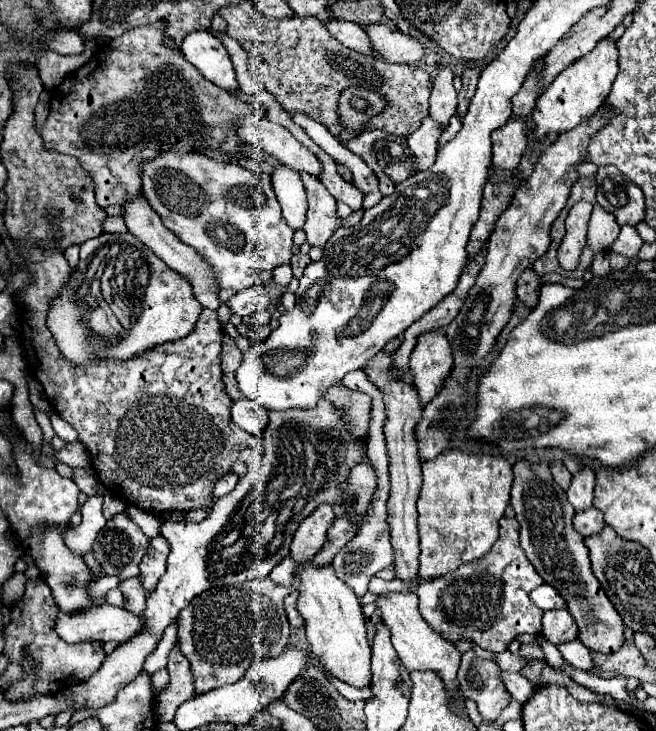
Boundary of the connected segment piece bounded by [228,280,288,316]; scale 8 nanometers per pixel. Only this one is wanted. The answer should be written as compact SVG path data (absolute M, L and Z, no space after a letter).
M270 280L268 284L256 284L252 288L236 292L230 298L228 306L232 308L234 314L248 316L258 310L266 310L270 306L272 298L280 298L284 292L288 292L286 286L278 286L274 280Z

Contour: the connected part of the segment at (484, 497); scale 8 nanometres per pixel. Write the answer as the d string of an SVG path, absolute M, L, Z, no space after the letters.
M444 452L434 460L422 462L424 486L418 498L418 528L420 528L420 578L438 578L458 566L486 556L498 538L498 520L510 502L512 486L512 466L504 458L486 454L464 454L464 452Z

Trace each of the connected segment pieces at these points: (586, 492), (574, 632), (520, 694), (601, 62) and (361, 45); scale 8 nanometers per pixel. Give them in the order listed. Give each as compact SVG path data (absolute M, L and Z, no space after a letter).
M584 468L582 472L574 474L572 486L568 488L568 502L574 506L576 512L588 510L594 500L594 472L590 468Z
M548 610L542 618L542 634L552 644L572 642L578 638L578 628L572 620L572 616L564 610Z
M500 672L500 678L504 680L508 692L512 694L514 700L518 700L520 704L528 702L534 694L534 690L538 690L538 684L532 684L530 680L526 680L522 674L512 674L512 672Z
M600 40L592 52L588 52L584 58L576 60L576 64L570 64L564 72L560 72L556 80L546 88L546 92L538 98L532 112L534 128L530 130L530 136L542 140L548 134L562 134L582 124L604 104L606 96L610 94L612 82L616 80L616 74L618 74L616 44Z
M332 20L332 22L326 22L326 28L344 46L348 46L360 54L366 54L366 56L374 54L362 26L358 26L354 22L346 22L346 20Z

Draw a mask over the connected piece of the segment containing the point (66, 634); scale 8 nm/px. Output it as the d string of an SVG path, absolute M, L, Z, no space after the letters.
M110 604L82 608L72 614L58 610L56 624L58 636L70 644L84 640L124 642L142 628L142 620L138 616Z

